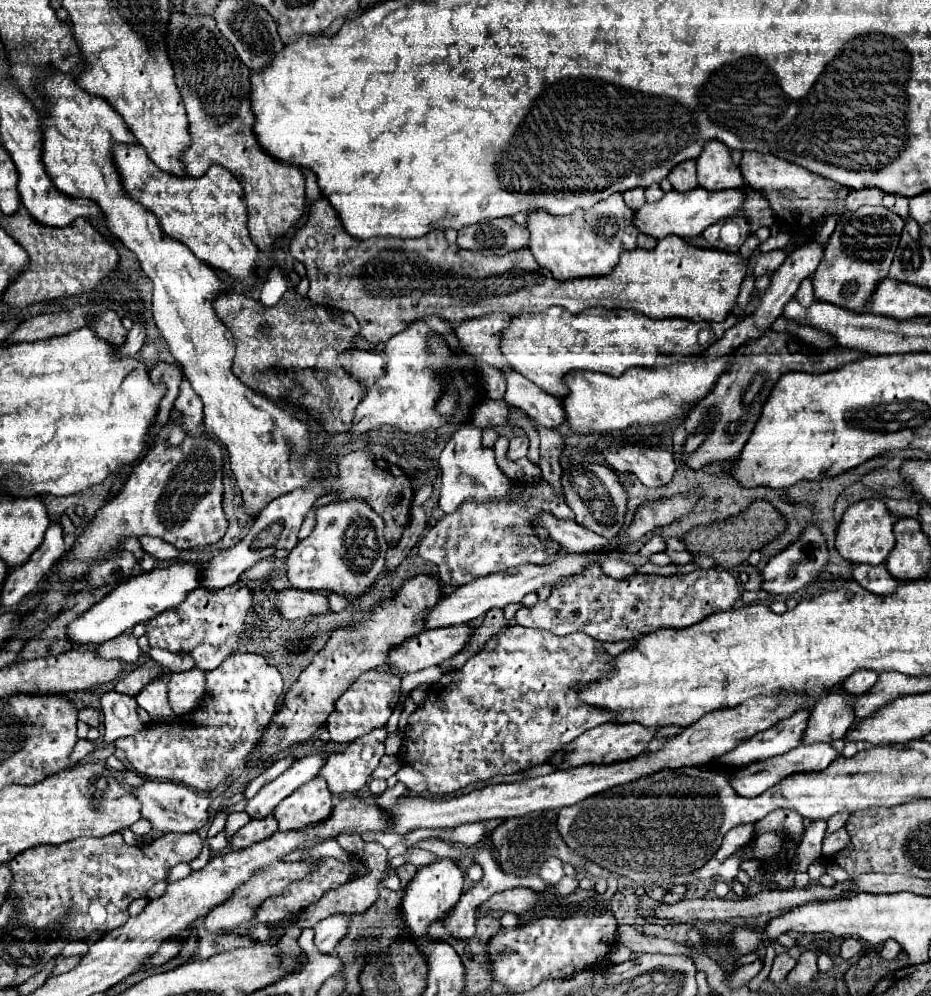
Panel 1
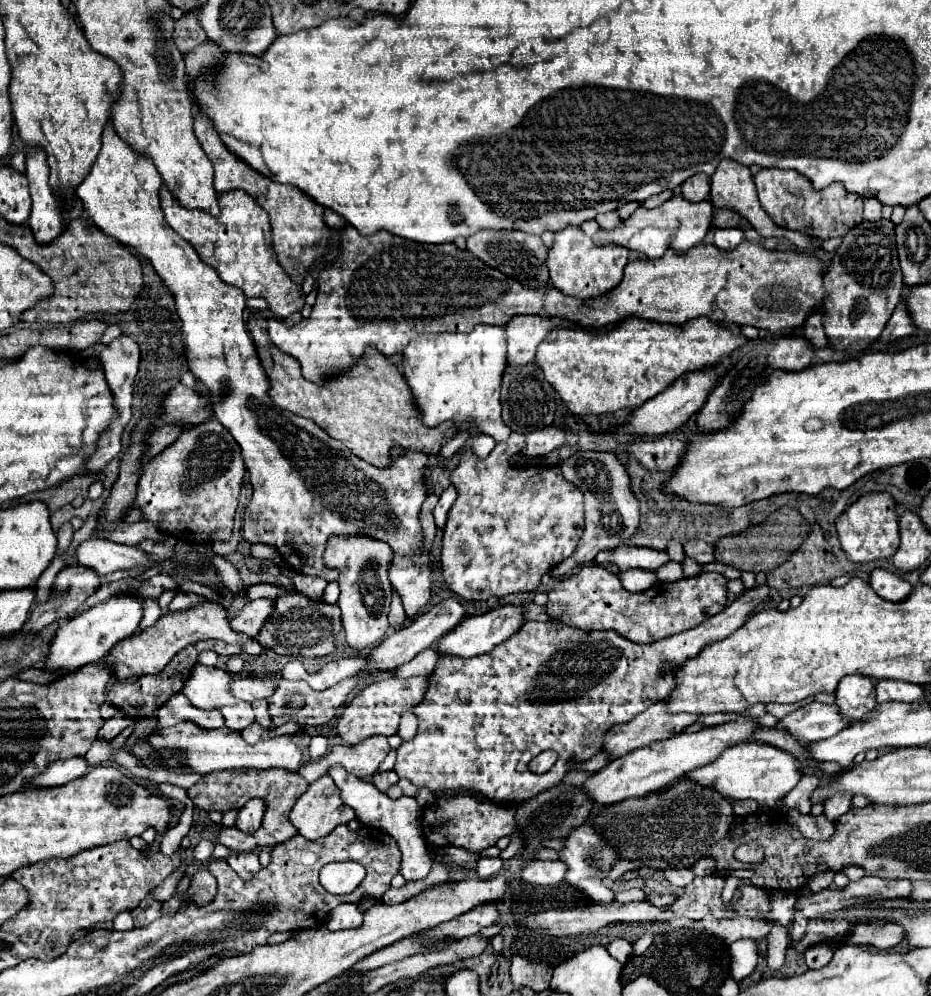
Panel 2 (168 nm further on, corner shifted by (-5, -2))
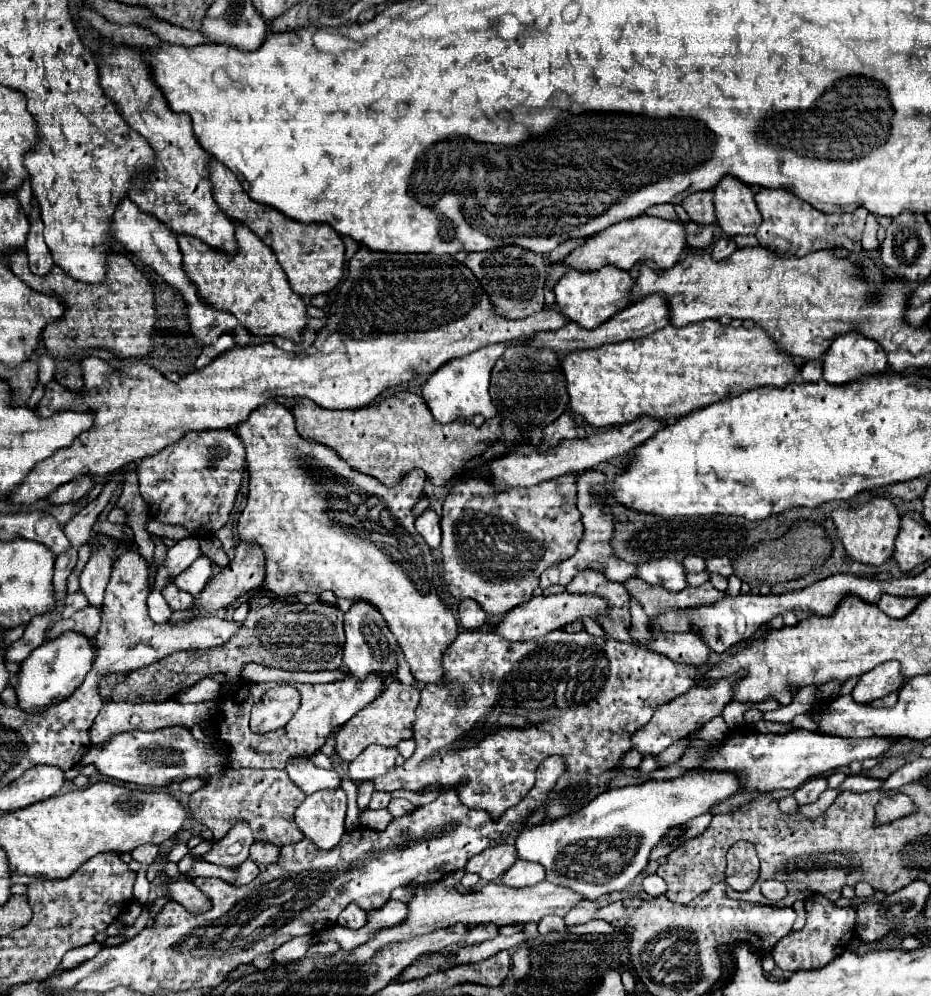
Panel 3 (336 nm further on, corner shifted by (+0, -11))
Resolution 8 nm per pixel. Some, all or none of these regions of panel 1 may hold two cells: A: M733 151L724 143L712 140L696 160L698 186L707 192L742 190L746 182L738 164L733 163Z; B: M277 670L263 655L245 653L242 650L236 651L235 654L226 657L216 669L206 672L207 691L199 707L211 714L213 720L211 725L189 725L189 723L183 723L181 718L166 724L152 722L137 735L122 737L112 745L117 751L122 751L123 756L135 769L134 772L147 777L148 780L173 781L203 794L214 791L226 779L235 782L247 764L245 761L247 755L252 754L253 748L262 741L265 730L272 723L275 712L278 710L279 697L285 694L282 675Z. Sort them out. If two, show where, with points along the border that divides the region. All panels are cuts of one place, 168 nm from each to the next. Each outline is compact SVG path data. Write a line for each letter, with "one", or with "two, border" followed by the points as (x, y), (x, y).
A: one
B: one

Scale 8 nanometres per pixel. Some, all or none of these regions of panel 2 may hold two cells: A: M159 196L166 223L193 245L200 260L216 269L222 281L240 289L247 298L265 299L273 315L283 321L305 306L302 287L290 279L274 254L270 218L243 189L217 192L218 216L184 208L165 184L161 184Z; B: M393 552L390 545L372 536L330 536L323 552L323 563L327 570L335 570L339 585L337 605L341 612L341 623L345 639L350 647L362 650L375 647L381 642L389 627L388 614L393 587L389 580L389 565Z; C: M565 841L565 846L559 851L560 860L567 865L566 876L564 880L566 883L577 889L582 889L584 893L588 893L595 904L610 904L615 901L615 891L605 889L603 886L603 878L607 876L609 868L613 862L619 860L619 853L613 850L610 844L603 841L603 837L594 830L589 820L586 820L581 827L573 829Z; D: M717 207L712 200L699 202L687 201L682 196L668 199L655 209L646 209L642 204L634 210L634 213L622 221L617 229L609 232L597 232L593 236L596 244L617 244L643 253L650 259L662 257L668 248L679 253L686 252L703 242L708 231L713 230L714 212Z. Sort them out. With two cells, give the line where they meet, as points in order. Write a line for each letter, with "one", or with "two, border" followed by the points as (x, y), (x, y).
A: one
B: one
C: one
D: one

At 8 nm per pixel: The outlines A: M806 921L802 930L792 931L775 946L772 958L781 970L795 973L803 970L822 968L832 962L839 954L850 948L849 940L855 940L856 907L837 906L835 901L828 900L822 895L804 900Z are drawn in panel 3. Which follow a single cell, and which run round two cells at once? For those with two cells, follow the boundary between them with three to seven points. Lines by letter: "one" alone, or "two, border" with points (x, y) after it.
A: one

